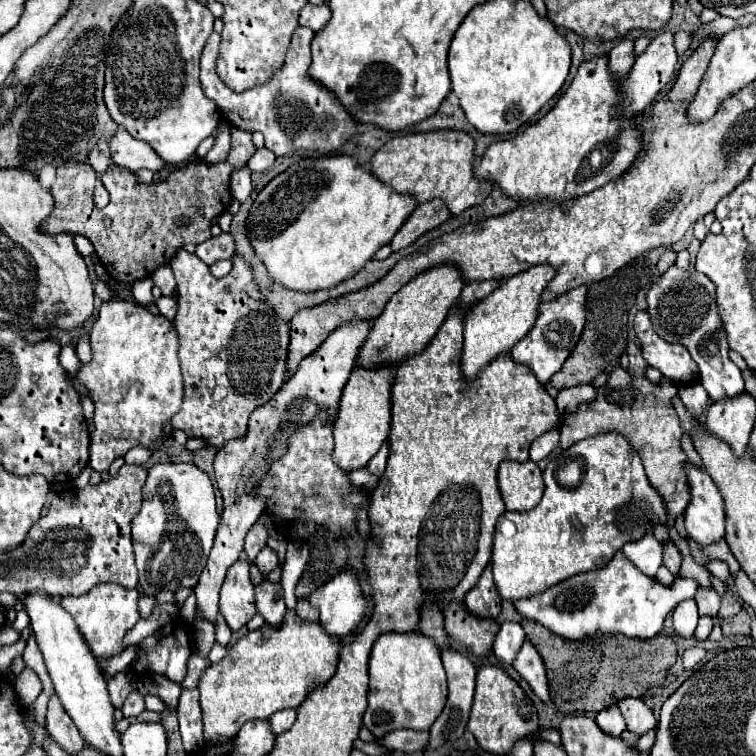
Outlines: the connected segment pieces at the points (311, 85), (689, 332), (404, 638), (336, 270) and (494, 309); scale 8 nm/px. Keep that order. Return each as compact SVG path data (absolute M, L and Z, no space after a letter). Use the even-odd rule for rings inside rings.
M296 27L280 71L276 71L276 75L264 85L246 89L242 93L230 91L216 75L215 64L221 36L212 33L202 49L200 83L204 95L218 105L222 117L232 127L244 131L260 131L264 135L266 147L276 155L286 155L296 149L316 149L326 155L336 151L356 131L356 121L352 119L352 115L328 89L320 87L320 83L314 83L314 79L310 79L308 75L312 37L314 31L310 31L308 27Z
M672 265L646 293L648 313L654 323L654 331L670 341L682 343L700 369L700 383L706 387L712 401L724 397L736 397L744 391L744 379L740 369L728 357L726 331L722 331L722 319L716 307L714 283L696 269L678 269Z
M420 631L382 633L370 651L368 673L368 707L362 715L362 723L376 739L396 729L428 731L446 705L448 689L440 647Z
M350 155L302 159L276 175L260 191L248 215L248 235L256 255L262 257L276 283L282 283L292 291L308 293L334 287L338 281L356 275L356 271L362 269L380 247L390 243L414 207L414 197L392 191L390 185L360 167L360 163Z
M550 265L530 267L528 271L508 277L496 291L492 291L486 299L482 299L470 309L464 323L464 353L462 353L462 369L466 381L474 381L480 369L484 369L500 353L510 351L514 343L520 341L530 331L530 327L534 327L542 291L554 275L556 269Z

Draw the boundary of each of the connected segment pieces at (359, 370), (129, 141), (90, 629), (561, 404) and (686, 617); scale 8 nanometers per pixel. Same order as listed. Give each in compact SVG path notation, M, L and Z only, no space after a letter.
M356 363L342 391L338 417L334 421L334 463L346 471L366 467L372 455L388 439L390 431L390 383L394 383L396 365L366 369Z
M118 127L118 131L110 137L108 141L112 161L118 167L126 167L132 171L138 169L150 169L150 171L160 171L164 167L164 161L158 159L154 149L148 147L148 143L134 139L126 129Z
M102 583L102 585L94 587L92 591L88 591L86 595L64 597L60 605L74 617L74 621L78 623L80 631L84 633L92 653L96 655L96 659L104 659L104 657L112 657L122 651L124 633L128 629L132 629L136 625L136 621L140 619L138 597L140 595L136 589L118 587L116 583Z
M574 385L574 387L568 387L568 389L562 389L560 395L556 397L556 403L558 403L558 413L564 413L564 411L572 411L578 407L580 401L592 401L596 397L596 389L592 385Z
M694 599L680 601L676 605L674 613L672 613L674 631L680 637L692 637L694 635L694 629L696 629L696 623L698 623L698 607L696 607Z

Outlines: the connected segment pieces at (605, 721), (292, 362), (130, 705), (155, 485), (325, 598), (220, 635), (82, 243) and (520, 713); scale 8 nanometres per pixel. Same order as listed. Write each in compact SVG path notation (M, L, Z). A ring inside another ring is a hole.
M618 705L608 707L606 711L600 711L600 713L596 715L596 723L598 723L598 727L600 727L604 733L614 735L614 737L620 737L622 731L626 729L624 717L622 717Z
M322 305L302 309L290 321L290 353L288 353L288 375L292 375L298 363L320 347L326 339L322 337Z
M132 693L126 697L126 703L122 705L122 713L126 717L132 717L132 715L140 715L144 711L144 695L140 693Z
M156 463L148 469L142 499L142 507L132 519L140 587L148 597L180 587L194 589L206 567L220 519L210 477L194 463Z
M344 567L326 585L310 595L310 603L320 611L320 623L330 635L350 635L368 611L368 601L352 567Z
M218 613L212 623L214 623L214 627L216 627L216 641L218 641L220 645L228 645L232 631L230 631L230 627L226 625L226 621L222 619L222 613Z
M76 235L76 237L74 237L74 243L76 249L78 249L78 253L80 253L82 257L90 257L90 255L94 253L94 247L92 247L92 243L90 243L86 237Z
M482 665L478 669L476 695L468 719L468 731L476 737L482 749L494 755L508 753L518 739L524 739L538 731L538 711L534 703L500 665Z

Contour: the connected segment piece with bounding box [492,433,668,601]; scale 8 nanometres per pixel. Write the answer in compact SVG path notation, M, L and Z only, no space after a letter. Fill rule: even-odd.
M600 433L594 437L586 437L560 451L556 459L548 461L546 465L544 483L546 491L542 501L526 513L506 511L500 517L500 523L494 533L492 571L496 589L506 601L532 597L576 573L600 569L614 557L616 551L622 549L624 543L642 539L646 533L654 531L654 525L668 525L668 511L662 503L662 495L654 491L642 467L640 455L620 433ZM568 465L578 465L578 483L566 483L560 477L560 471Z

